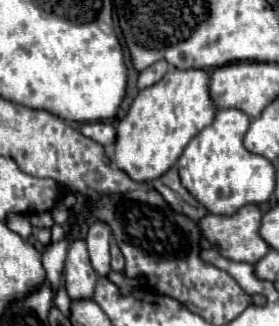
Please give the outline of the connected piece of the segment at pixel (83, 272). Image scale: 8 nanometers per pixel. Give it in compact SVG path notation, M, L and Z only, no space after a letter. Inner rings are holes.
M76 239L74 243L70 243L64 265L64 279L66 279L66 291L72 301L92 297L98 275L90 265L84 239Z

